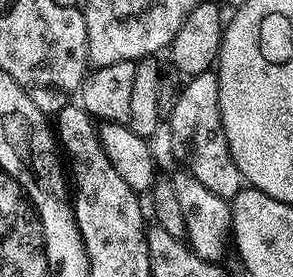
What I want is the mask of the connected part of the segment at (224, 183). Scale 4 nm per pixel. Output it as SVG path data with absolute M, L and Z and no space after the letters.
M212 70L191 75L183 83L178 100L166 118L166 130L172 137L172 154L187 173L193 174L214 196L231 200L242 189L238 164L230 156L226 132L220 115L218 80Z

